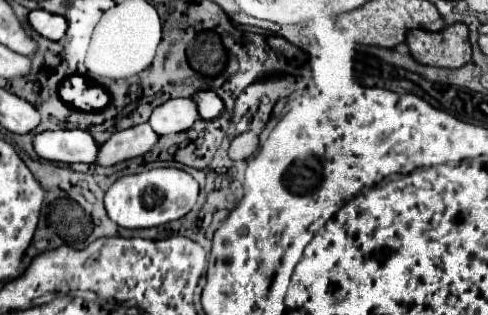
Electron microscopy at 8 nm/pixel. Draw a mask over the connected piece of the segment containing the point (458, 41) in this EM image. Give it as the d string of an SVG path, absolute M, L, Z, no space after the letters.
M451 24L441 32L411 30L405 42L411 56L425 66L461 68L471 60L469 30L465 24Z

